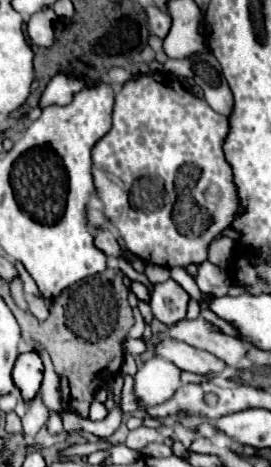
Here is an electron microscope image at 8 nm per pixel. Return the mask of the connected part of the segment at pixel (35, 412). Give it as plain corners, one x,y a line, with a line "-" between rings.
37,394
33,400
29,400
27,412
23,416
23,434
25,436
35,436
47,422
51,410
43,404
41,394

